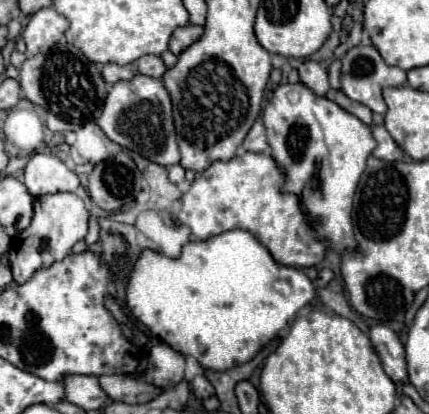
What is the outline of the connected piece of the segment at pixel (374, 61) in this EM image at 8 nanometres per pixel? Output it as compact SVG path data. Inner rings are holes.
M354 46L352 50L346 52L342 58L342 68L340 68L340 90L354 102L360 102L368 106L372 112L386 112L386 102L382 98L382 90L388 86L400 88L406 84L406 72L396 66L388 66L380 52L374 46Z

